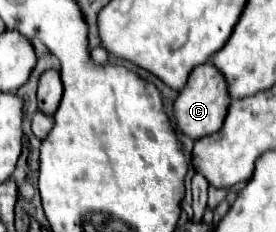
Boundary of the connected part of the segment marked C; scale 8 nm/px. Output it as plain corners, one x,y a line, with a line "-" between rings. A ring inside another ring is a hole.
206,62
192,70
188,84
178,94
174,102
174,118
186,136
198,140
198,136
208,136
216,132
220,124
224,124
224,112
228,110
228,100
230,100
230,92
222,72
218,72
218,68
212,62

